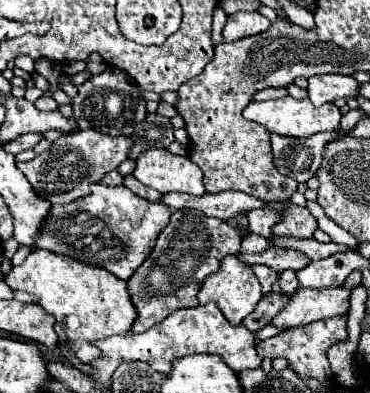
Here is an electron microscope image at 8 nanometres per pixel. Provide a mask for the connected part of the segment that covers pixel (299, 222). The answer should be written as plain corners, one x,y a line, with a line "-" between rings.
288,203
286,207
286,217
282,223
274,227
274,235
284,235
284,237
302,237
310,239
312,233
318,229
316,219
310,215
308,209
298,207
294,203

